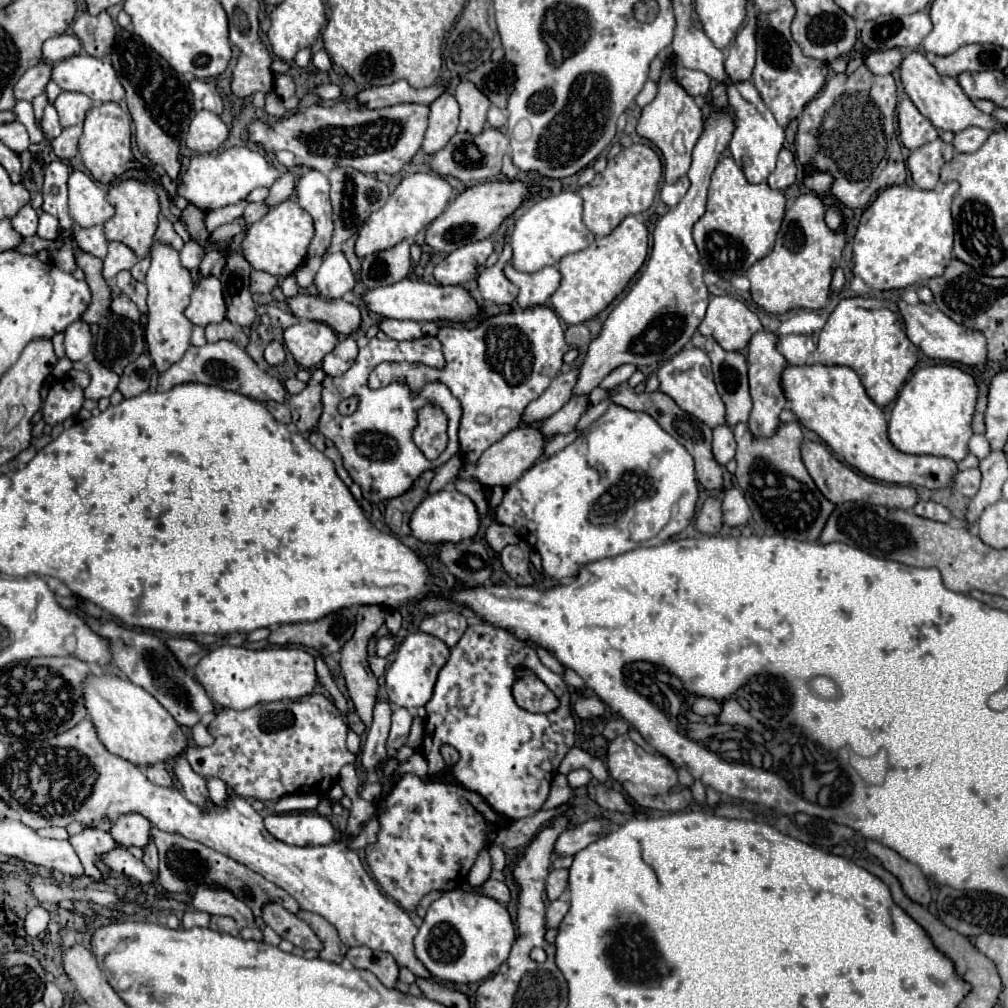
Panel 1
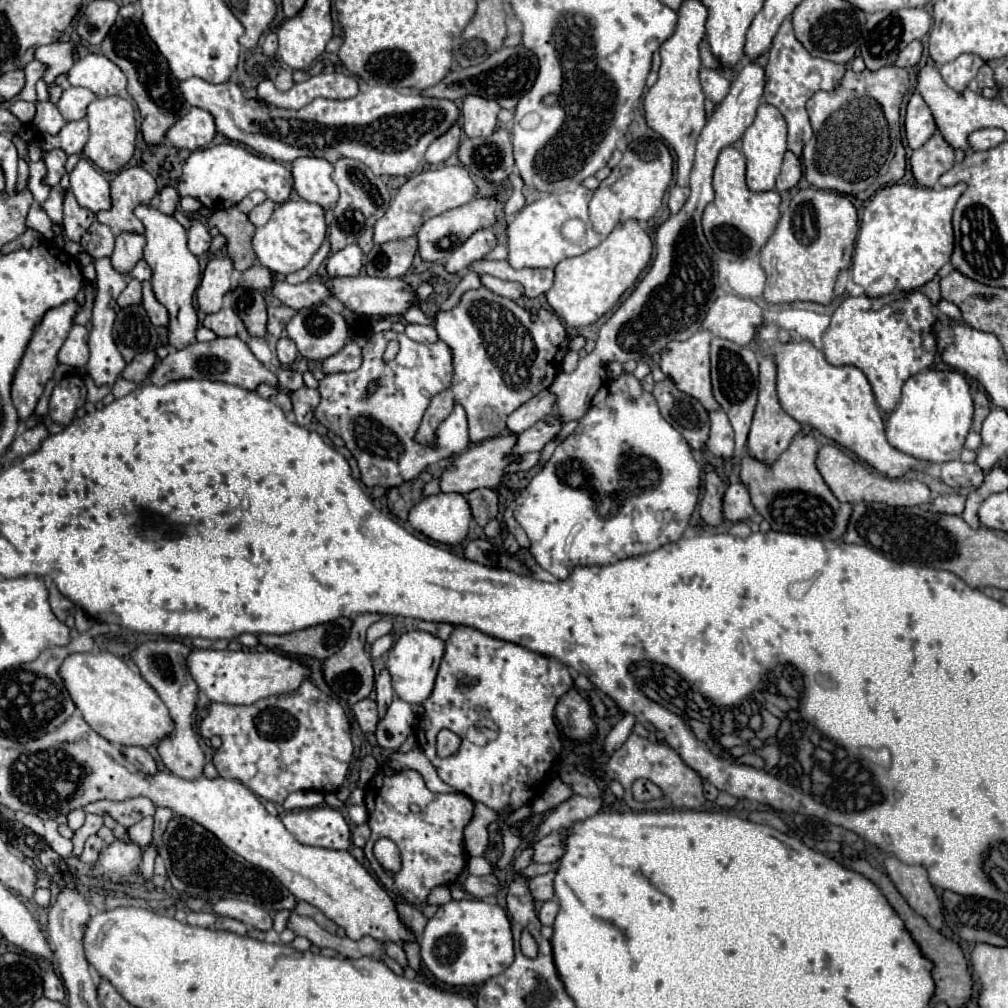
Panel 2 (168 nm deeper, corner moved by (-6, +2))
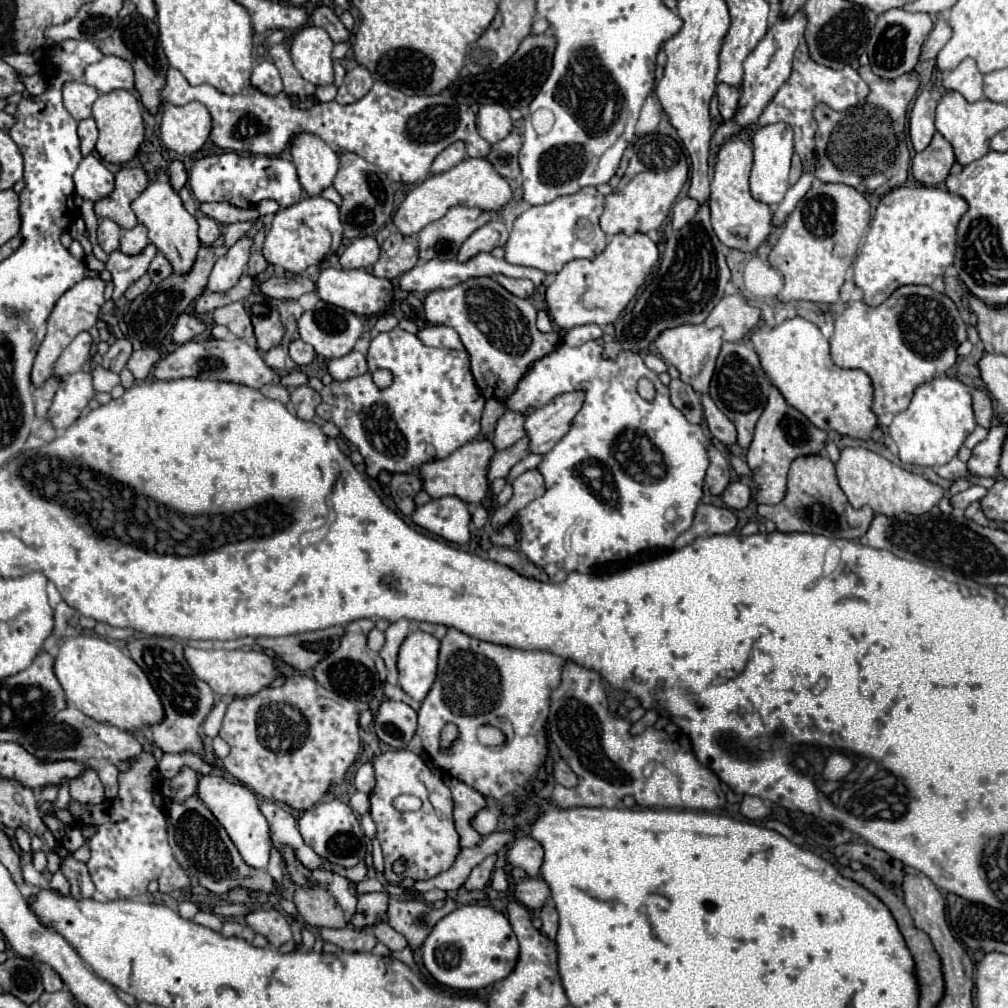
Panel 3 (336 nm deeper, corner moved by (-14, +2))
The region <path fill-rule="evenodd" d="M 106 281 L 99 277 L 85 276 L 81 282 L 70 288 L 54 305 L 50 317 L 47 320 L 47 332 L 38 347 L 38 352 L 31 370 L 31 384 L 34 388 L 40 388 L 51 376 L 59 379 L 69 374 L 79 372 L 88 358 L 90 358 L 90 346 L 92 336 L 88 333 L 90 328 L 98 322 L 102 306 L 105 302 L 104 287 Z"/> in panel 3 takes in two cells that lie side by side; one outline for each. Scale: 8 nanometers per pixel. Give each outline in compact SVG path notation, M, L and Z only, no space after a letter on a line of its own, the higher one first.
M85 276L81 282L70 288L54 305L50 317L47 320L47 332L38 347L38 352L31 370L31 384L34 388L40 388L51 376L54 376L54 364L66 346L82 331L88 331L98 322L102 306L105 302L104 287L106 281L99 277Z
M88 331L80 332L56 360L54 376L63 379L69 374L82 370L82 366L90 358L90 346L92 346L92 343L92 336Z

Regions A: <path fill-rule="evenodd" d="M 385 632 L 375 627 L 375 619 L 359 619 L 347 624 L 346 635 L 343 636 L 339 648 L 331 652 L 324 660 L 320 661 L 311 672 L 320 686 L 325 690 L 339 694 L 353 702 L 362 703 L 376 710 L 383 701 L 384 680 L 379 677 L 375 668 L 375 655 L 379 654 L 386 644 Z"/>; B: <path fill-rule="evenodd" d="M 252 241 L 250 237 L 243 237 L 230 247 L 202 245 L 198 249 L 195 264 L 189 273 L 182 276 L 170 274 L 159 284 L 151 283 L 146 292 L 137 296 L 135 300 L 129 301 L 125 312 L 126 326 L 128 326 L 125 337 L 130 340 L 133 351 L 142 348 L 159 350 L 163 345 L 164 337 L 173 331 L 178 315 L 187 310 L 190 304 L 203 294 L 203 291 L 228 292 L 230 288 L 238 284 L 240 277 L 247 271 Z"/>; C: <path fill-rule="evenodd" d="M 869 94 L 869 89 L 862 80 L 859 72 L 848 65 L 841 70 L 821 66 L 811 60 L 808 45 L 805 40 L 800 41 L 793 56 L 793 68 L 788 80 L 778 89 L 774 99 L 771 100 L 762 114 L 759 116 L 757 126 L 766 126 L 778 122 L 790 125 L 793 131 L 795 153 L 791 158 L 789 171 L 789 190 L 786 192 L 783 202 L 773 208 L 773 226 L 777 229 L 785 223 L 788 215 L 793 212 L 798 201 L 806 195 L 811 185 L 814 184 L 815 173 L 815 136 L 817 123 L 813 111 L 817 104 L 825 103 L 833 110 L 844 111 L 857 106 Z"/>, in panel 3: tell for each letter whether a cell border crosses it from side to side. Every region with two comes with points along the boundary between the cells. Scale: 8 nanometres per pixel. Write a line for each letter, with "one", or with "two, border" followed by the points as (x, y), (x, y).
A: two, border (375, 627), (367, 634), (366, 643), (376, 653)
B: two, border (229, 247), (209, 271), (205, 290)
C: two, border (795, 153), (799, 156), (803, 169), (798, 179), (789, 185)

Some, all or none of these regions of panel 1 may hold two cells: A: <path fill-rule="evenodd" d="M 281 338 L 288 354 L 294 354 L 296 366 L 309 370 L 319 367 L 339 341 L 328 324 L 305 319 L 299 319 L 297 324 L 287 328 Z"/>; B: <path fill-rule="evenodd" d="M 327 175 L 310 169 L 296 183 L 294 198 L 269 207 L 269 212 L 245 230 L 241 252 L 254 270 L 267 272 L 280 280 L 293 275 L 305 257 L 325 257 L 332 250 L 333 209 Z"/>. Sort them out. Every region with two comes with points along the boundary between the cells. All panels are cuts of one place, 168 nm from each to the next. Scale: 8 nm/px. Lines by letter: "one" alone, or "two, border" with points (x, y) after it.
A: one
B: two, border (294, 198), (312, 220), (314, 233), (307, 245), (307, 256)

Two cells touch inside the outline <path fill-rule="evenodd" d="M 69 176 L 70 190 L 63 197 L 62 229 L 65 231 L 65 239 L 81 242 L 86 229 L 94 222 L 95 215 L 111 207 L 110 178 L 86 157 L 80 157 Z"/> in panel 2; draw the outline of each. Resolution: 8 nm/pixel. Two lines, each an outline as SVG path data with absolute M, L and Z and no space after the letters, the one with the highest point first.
M80 157L70 172L70 190L78 204L96 215L111 207L110 178L86 157Z
M68 191L63 197L62 229L65 231L65 239L72 242L81 242L81 237L94 220L94 212L88 208L84 208L84 206L80 206L72 191Z

